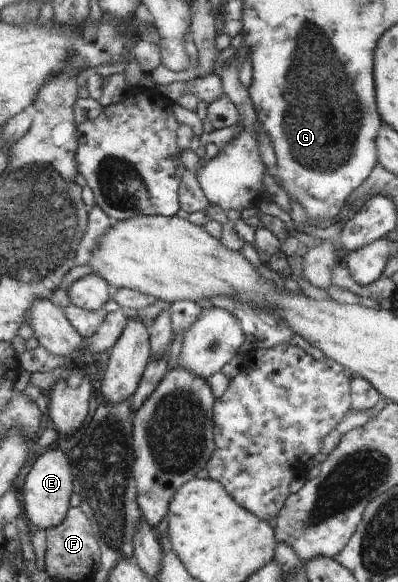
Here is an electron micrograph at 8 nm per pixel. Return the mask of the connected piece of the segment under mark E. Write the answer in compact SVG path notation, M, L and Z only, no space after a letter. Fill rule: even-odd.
M49 450L42 454L32 465L26 476L22 495L24 498L25 519L34 528L45 531L57 528L65 522L68 512L72 508L69 504L74 492L74 468L67 454L61 450Z

